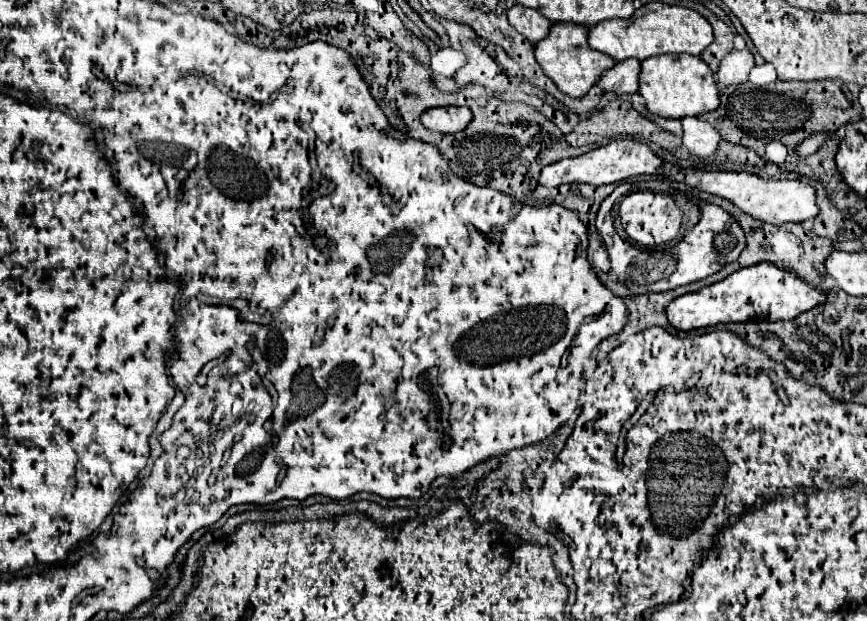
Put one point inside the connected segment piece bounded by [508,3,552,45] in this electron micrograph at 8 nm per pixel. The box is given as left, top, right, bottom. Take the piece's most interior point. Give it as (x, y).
(529, 22)

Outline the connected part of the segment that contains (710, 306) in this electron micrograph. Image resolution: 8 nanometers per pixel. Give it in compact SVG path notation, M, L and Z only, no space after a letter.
M756 263L752 267L744 267L728 275L720 283L674 299L668 307L668 321L680 331L692 331L732 321L752 321L764 313L770 315L768 321L788 321L804 311L814 309L816 305L822 305L824 301L824 289L804 283L796 273L780 269L772 263Z

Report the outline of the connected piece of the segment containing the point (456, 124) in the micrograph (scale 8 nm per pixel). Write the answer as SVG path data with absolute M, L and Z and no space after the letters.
M436 107L422 115L422 125L438 133L458 133L472 121L472 111L468 107Z

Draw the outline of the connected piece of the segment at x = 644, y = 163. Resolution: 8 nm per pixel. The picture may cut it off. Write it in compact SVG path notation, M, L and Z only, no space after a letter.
M616 139L610 141L604 147L598 147L590 153L584 153L580 157L568 157L560 159L558 163L552 163L542 169L540 175L540 185L544 187L556 187L562 183L588 183L588 185L608 185L622 181L632 175L646 175L646 173L656 173L660 169L662 161L650 151L648 145L632 139Z

